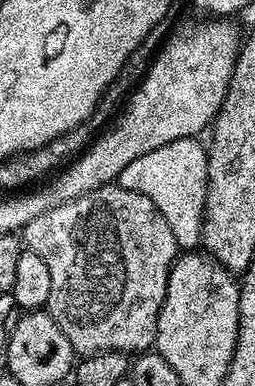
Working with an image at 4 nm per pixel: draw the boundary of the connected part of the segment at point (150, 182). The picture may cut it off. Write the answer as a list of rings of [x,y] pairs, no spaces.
[[[198,139],[173,140],[145,156],[137,156],[118,176],[117,185],[126,190],[141,192],[157,204],[157,212],[165,216],[177,244],[187,252],[200,245],[203,232],[203,209],[207,203],[207,152]]]

